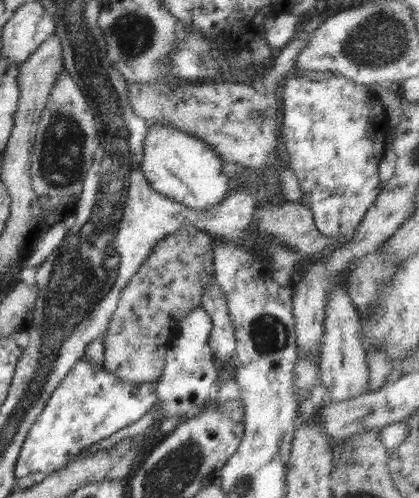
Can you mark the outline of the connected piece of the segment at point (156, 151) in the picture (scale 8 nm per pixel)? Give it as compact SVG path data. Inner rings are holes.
M152 124L148 128L142 173L156 192L199 212L213 210L233 187L232 180L223 172L222 160L206 143L170 126Z

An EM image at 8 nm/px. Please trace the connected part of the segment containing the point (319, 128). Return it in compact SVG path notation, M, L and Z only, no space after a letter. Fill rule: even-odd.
M296 72L286 76L282 86L282 161L302 185L302 202L312 210L316 228L324 237L334 238L339 245L346 244L352 240L356 228L363 224L364 216L382 192L378 166L385 157L386 144L389 141L388 113L377 95L370 92L366 86L355 84L336 74L325 82L315 82Z

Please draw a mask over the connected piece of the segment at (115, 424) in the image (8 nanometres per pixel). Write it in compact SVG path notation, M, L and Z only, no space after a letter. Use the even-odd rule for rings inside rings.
M84 357L78 360L70 372L58 383L58 387L54 389L46 406L30 427L30 432L28 432L17 458L16 470L14 470L16 480L28 475L28 473L44 472L49 475L62 468L64 464L73 460L82 450L98 440L108 438L114 432L138 422L146 412L149 412L150 408L156 405L156 397L158 397L156 389L156 382L142 384L142 406L122 406L128 400L128 396L134 396L134 392L140 392L140 390L130 390L128 382L106 371L102 364L92 364Z

